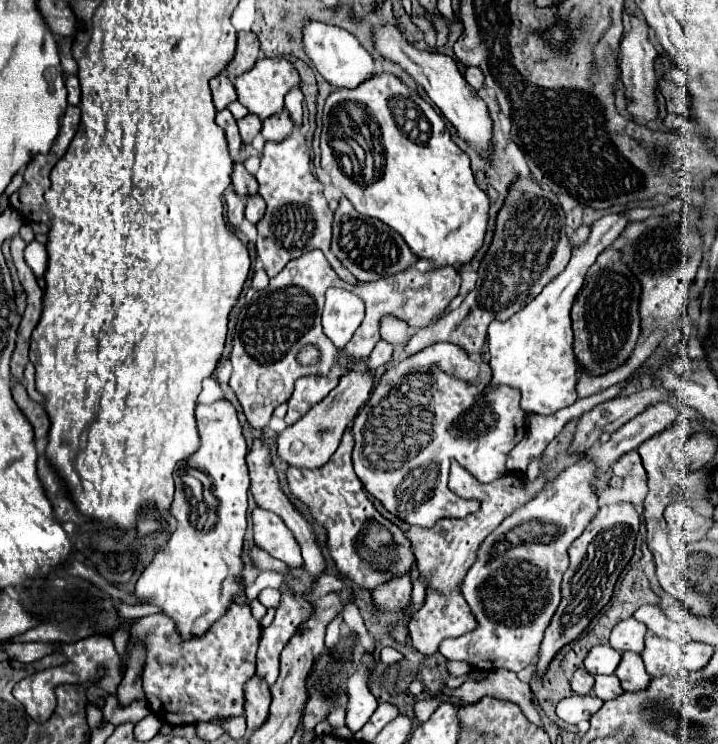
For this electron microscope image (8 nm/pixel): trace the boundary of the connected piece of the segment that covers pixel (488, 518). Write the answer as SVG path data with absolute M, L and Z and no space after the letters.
M455 461L451 463L448 486L451 491L462 498L475 498L481 500L481 510L477 514L471 514L461 520L441 520L431 528L431 590L427 590L425 604L421 610L415 612L415 618L409 622L411 642L413 648L419 650L425 656L431 656L439 650L439 644L443 638L457 638L461 634L467 634L475 630L475 616L471 616L471 610L467 602L463 600L459 592L461 578L467 572L467 566L471 566L477 558L479 544L519 506L529 502L535 492L545 486L547 478L540 473L539 478L529 484L525 476L519 474L505 474L503 478L491 482L491 484L479 484L477 480Z

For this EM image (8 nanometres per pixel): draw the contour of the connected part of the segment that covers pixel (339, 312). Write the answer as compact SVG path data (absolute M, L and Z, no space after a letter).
M329 288L323 310L323 332L343 350L351 340L365 315L365 305L359 296L343 288Z

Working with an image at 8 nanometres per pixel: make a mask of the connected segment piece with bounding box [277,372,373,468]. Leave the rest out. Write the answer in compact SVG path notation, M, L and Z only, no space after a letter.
M351 372L341 378L339 386L329 392L329 396L315 404L313 410L309 410L301 420L297 420L293 426L287 426L279 438L277 438L277 454L291 466L297 468L319 468L325 466L331 454L335 454L341 436L347 428L347 424L357 416L359 408L367 402L369 392L373 384L369 380L367 372Z

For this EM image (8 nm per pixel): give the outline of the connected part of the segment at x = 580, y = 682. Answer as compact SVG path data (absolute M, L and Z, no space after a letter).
M577 670L575 676L571 678L571 688L577 694L589 694L593 690L593 684L595 684L595 678L587 670Z

